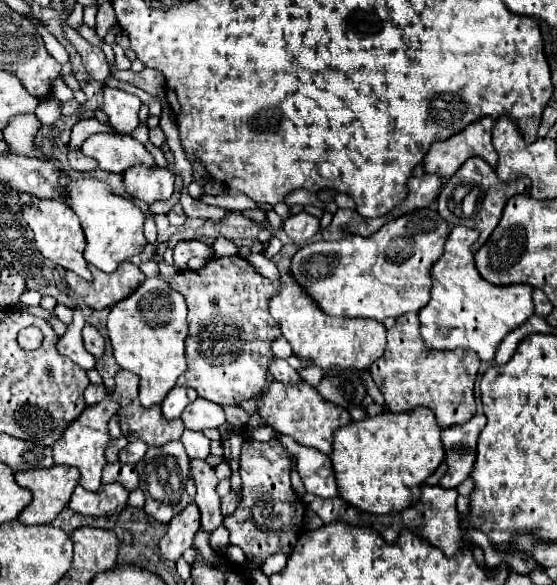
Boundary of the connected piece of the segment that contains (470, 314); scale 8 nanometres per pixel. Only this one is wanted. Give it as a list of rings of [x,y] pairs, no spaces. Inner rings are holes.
[[[453,227],[445,253],[431,267],[431,301],[419,311],[421,337],[431,349],[471,349],[481,361],[491,361],[495,357],[497,345],[507,333],[523,325],[531,315],[533,307],[533,287],[525,283],[517,285],[493,285],[485,281],[473,261],[471,245],[477,241],[479,231],[469,227]]]

